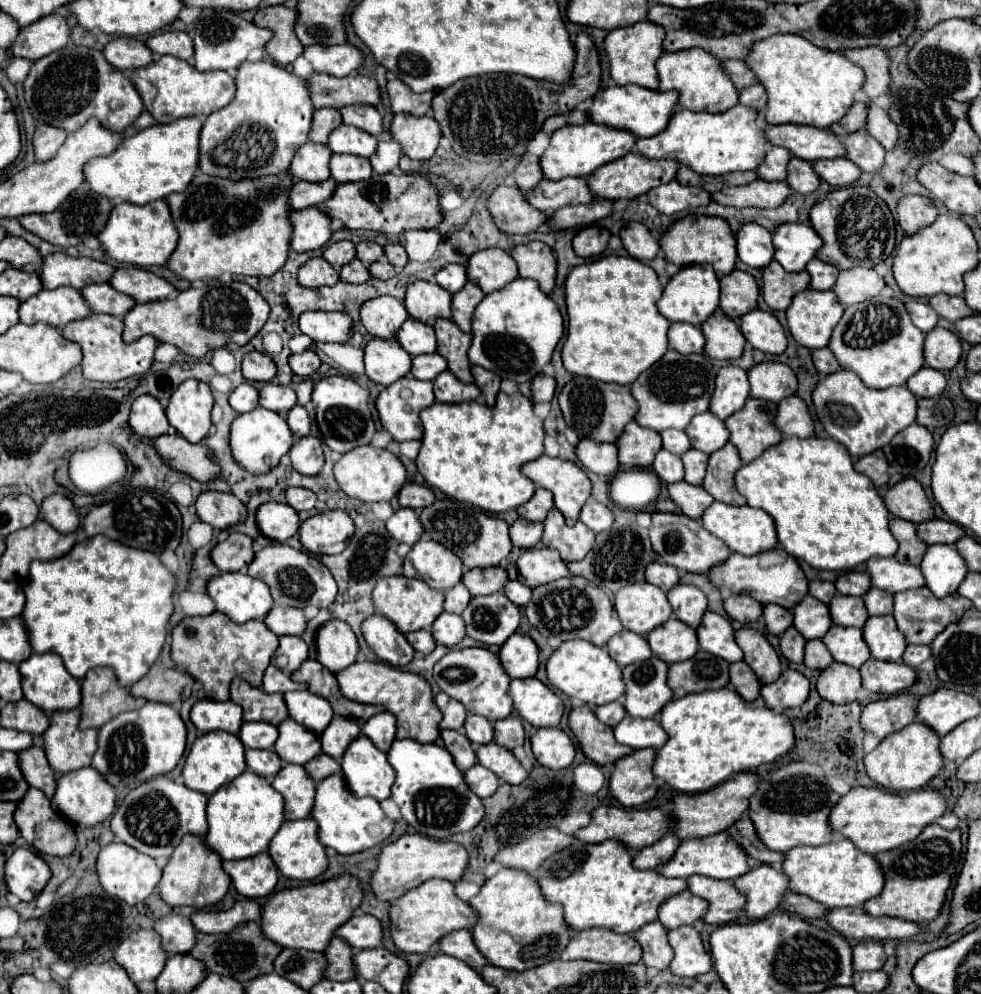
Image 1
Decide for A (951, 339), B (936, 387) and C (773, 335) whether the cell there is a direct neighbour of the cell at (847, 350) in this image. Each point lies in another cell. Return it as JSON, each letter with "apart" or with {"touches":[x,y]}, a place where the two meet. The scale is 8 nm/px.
{"A":{"touches":[922,349]},"B":{"touches":[913,374]},"C":"apart"}

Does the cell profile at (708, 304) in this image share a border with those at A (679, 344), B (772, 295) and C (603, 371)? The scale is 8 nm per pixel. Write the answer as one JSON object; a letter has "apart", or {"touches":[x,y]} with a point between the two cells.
{"A":{"touches":[687,323]},"B":"apart","C":{"touches":[658,309]}}

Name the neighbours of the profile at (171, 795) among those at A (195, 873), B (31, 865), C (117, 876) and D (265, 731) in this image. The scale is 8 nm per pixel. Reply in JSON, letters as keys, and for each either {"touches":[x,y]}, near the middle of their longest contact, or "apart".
{"A":{"touches":[181,840]},"B":"apart","C":{"touches":[134,848]},"D":"apart"}

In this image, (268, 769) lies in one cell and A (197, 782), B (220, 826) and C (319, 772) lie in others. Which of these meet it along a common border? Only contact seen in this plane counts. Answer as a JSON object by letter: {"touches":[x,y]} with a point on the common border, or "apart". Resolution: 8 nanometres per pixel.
{"A":{"touches":[244,759]},"B":{"touches":[257,774]},"C":"apart"}

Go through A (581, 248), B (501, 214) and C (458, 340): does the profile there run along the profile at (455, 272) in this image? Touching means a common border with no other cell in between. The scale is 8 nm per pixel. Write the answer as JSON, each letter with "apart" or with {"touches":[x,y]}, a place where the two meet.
{"A":"apart","B":"apart","C":"apart"}

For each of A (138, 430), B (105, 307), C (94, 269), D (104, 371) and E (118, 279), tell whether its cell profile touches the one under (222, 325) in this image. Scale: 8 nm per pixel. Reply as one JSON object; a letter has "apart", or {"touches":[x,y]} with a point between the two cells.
{"A":"apart","B":{"touches":[128,311]},"C":"apart","D":{"touches":[136,339]},"E":{"touches":[157,299]}}

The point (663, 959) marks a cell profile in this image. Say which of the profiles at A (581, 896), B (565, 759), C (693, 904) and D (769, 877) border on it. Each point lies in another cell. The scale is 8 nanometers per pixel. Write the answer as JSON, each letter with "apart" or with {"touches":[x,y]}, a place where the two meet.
{"A":{"touches":[645,924]},"B":"apart","C":{"touches":[663,924]},"D":"apart"}

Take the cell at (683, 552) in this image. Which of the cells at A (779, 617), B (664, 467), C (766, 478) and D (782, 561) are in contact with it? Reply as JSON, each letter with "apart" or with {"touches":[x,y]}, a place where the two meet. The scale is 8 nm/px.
{"A":"apart","B":"apart","C":"apart","D":{"touches":[718,562]}}

